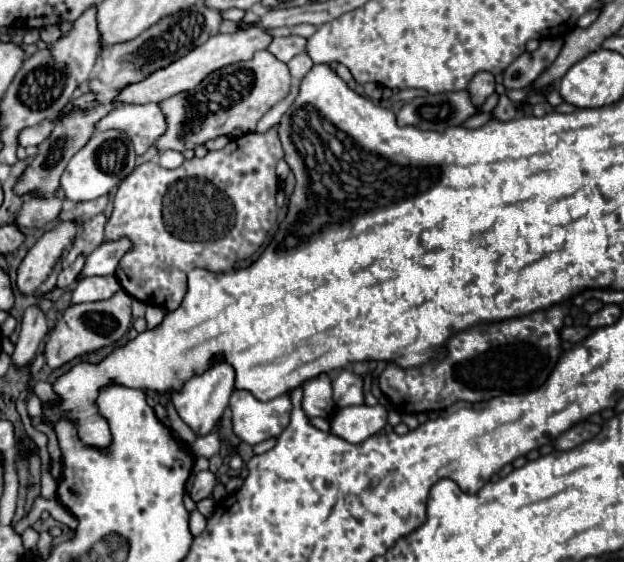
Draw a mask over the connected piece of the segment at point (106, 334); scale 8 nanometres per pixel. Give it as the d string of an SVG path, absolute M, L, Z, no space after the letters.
M119 291L107 301L81 303L81 305L67 307L63 317L57 321L53 333L47 339L47 345L45 345L47 365L51 369L57 369L57 367L73 361L79 355L93 353L97 349L115 345L129 329L129 323L131 323L131 301L133 299L125 291Z

